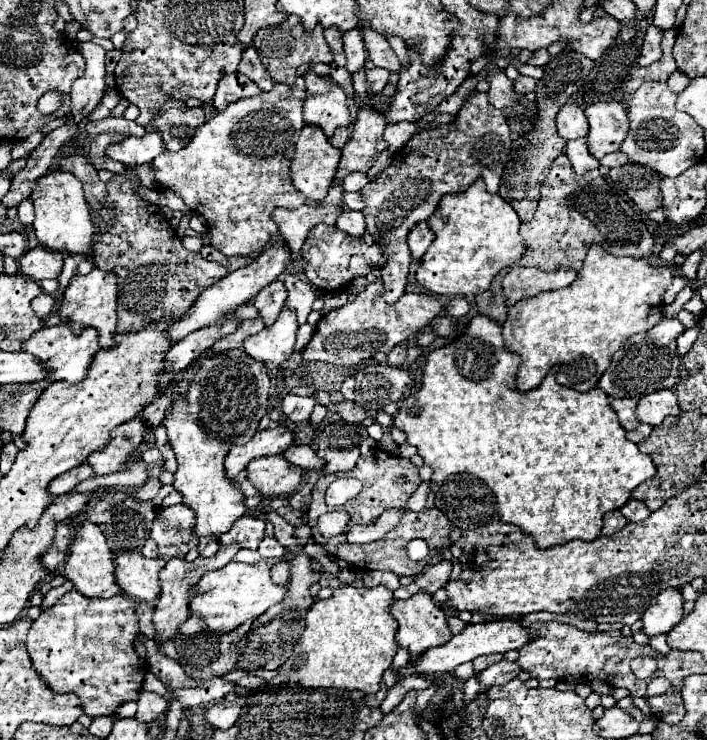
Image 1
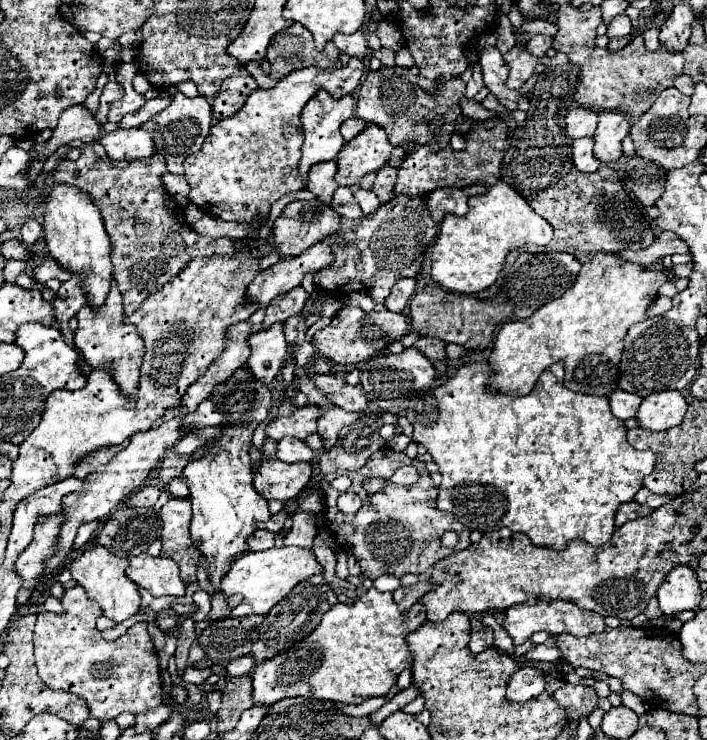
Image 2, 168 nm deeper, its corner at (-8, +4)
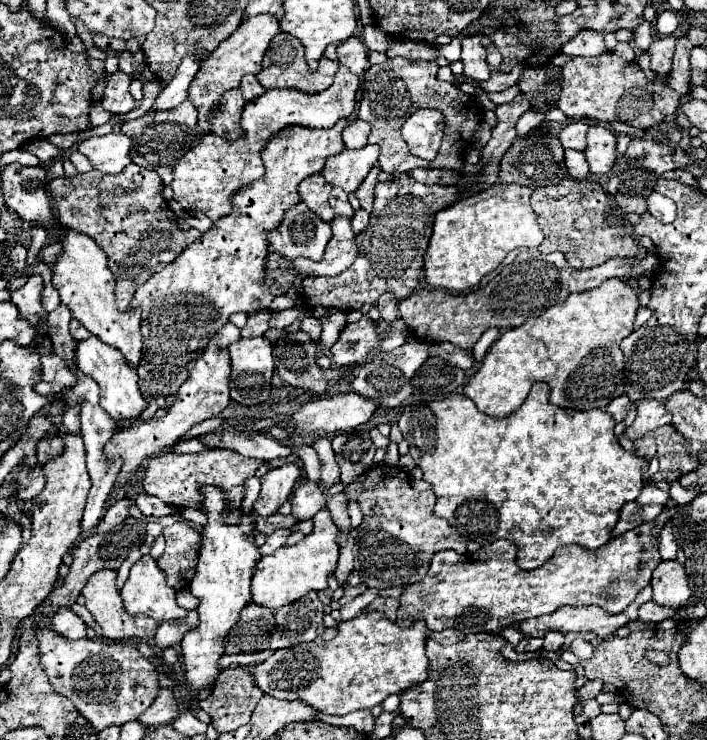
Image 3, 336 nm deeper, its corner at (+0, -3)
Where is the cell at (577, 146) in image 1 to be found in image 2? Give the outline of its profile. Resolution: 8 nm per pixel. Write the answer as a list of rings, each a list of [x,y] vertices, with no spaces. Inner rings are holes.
[[[590,137],[584,139],[576,139],[572,145],[572,159],[574,159],[574,167],[578,171],[584,173],[594,173],[602,163],[592,155],[592,145],[594,141]]]

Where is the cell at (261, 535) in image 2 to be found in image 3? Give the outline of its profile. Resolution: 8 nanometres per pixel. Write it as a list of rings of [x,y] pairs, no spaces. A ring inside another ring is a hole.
[[[276,530],[274,534],[270,534],[268,538],[266,538],[266,542],[264,542],[264,546],[260,546],[260,554],[272,554],[272,552],[276,552],[280,546],[284,546],[284,542],[286,542],[286,538],[290,536],[290,532],[292,530]]]

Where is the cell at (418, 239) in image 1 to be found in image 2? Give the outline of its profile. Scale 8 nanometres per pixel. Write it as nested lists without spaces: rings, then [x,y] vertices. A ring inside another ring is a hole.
[[[470,185],[464,189],[456,189],[456,187],[442,187],[436,189],[428,195],[428,211],[430,215],[434,215],[436,223],[440,225],[440,221],[444,219],[446,213],[452,213],[456,216],[463,216],[468,212],[468,197],[472,195],[482,195],[488,191],[488,185]]]

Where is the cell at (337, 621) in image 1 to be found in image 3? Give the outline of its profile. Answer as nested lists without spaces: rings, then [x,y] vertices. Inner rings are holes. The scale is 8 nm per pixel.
[[[362,612],[354,620],[338,622],[336,636],[330,642],[310,642],[298,648],[282,648],[276,650],[268,660],[254,666],[254,682],[256,686],[272,698],[278,700],[302,700],[324,714],[348,714],[362,708],[374,708],[382,704],[386,696],[400,694],[412,684],[418,684],[428,678],[428,658],[424,650],[424,640],[428,636],[428,628],[424,622],[416,622],[410,628],[400,628],[396,622],[390,622],[380,612]]]

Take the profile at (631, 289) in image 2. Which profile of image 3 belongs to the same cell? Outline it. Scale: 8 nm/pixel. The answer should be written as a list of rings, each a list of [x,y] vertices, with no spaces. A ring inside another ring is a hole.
[[[610,278],[598,288],[570,294],[562,304],[548,308],[542,316],[528,318],[522,326],[506,330],[486,352],[480,370],[470,378],[464,394],[478,406],[480,412],[496,418],[514,412],[526,400],[528,390],[534,382],[546,382],[550,386],[550,402],[556,406],[574,410],[606,408],[608,402],[624,392],[624,360],[618,344],[634,330],[634,316],[640,306],[638,294],[638,286],[632,286],[622,278]]]

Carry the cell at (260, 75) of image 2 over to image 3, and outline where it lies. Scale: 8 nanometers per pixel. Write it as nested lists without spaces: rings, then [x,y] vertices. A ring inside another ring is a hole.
[[[254,74],[244,76],[240,88],[242,88],[242,94],[244,94],[244,100],[246,100],[246,102],[248,102],[248,100],[254,100],[254,98],[258,98],[258,96],[262,96],[262,94],[266,92],[266,88],[260,86],[260,82],[256,80]]]

